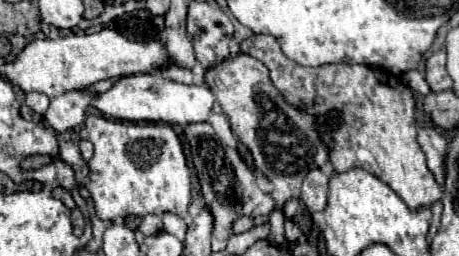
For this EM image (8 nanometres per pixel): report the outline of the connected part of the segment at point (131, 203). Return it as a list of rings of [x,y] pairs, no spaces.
[[[87,115],[79,139],[89,139],[95,147],[95,155],[89,161],[89,183],[85,185],[87,191],[91,193],[93,205],[95,205],[95,215],[103,221],[113,221],[117,217],[127,217],[127,215],[163,215],[163,213],[173,213],[179,217],[187,215],[187,207],[191,203],[191,171],[187,167],[183,143],[179,135],[173,131],[171,125],[167,123],[131,123],[131,121],[119,121],[119,119],[109,119],[103,115]]]

